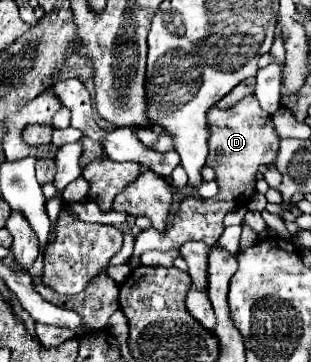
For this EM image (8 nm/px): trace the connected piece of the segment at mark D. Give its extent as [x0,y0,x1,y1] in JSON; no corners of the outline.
[129,97,281,269]

